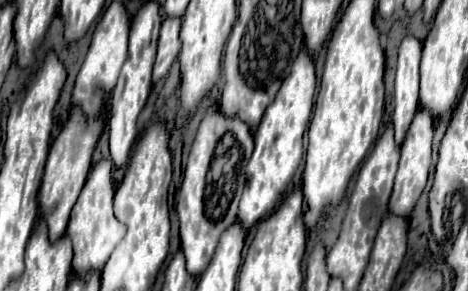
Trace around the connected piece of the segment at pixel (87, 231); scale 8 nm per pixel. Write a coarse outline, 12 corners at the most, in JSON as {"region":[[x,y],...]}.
{"region":[[111,160],[71,210],[73,272],[101,270],[125,226],[113,214]]}

